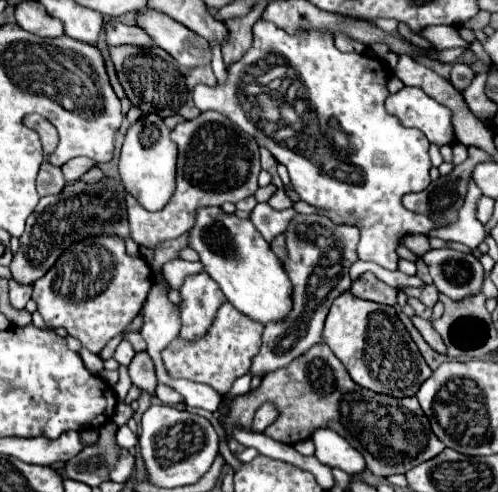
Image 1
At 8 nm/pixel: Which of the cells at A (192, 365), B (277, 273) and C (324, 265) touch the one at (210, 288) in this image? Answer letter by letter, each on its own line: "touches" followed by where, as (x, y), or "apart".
A: touches (207, 330)
B: touches (217, 284)
C: apart

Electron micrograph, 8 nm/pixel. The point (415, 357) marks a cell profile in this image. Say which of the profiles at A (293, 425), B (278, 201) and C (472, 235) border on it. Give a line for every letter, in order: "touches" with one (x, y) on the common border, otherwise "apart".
A: touches (357, 383)
B: apart
C: apart

